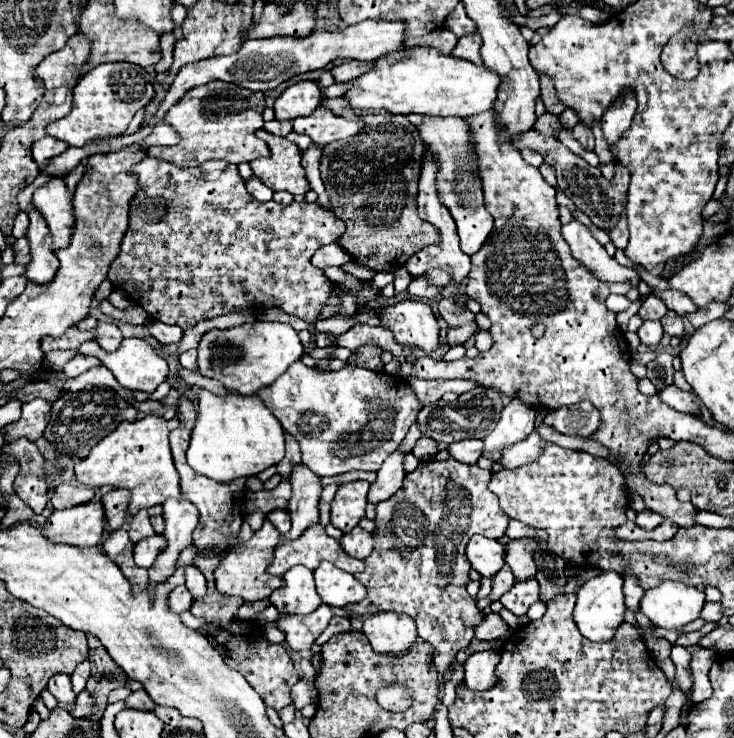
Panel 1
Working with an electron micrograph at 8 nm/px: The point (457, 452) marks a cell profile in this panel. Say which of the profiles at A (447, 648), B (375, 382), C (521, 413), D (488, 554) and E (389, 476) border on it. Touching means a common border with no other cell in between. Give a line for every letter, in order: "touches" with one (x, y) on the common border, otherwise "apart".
A: touches (462, 462)
B: apart
C: touches (483, 447)
D: apart
E: apart

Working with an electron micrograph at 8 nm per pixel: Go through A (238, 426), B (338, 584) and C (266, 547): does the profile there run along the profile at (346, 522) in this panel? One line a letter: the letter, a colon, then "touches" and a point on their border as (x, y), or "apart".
A: apart
B: apart
C: apart

